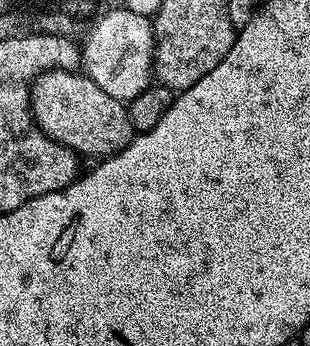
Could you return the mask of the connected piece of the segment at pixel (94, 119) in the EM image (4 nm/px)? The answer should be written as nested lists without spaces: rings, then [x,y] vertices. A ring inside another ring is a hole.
[[[50,69],[41,73],[31,86],[30,104],[39,129],[81,158],[112,157],[127,147],[134,136],[127,104],[114,99],[114,95],[106,95],[98,83],[80,71]]]

